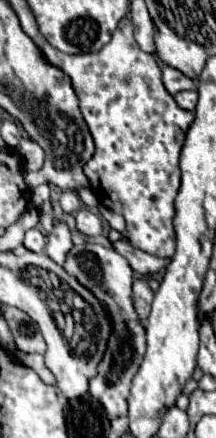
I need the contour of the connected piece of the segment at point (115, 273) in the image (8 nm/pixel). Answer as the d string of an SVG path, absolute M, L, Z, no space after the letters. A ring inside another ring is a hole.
M84 242L80 246L74 246L68 252L64 270L68 274L72 274L74 278L78 278L78 282L84 284L88 290L92 290L112 316L114 332L110 334L108 350L106 350L102 362L98 364L98 376L90 380L90 394L92 394L92 398L100 400L100 404L104 406L110 420L126 416L128 414L126 396L130 392L130 382L142 364L144 350L146 350L144 328L138 322L134 304L132 304L132 268L126 262L126 258L120 256L114 248Z

